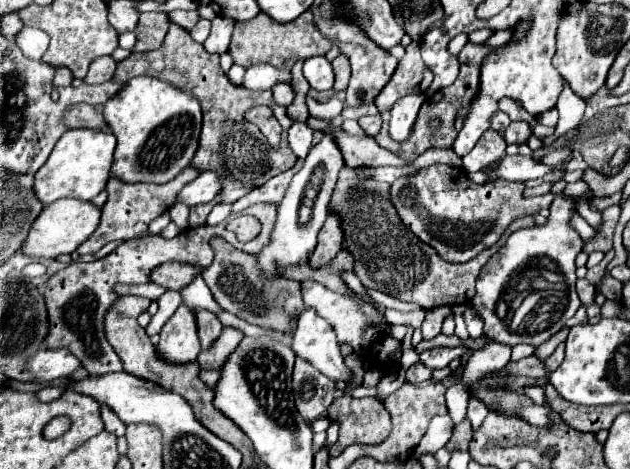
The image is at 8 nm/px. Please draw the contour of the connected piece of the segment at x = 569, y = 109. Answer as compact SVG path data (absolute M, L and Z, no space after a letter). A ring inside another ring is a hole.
M563 80L563 90L557 102L557 110L559 110L559 124L555 127L555 137L560 137L569 130L576 128L579 125L579 120L583 116L586 103L578 97L569 84ZM575 98L575 100L573 100Z

